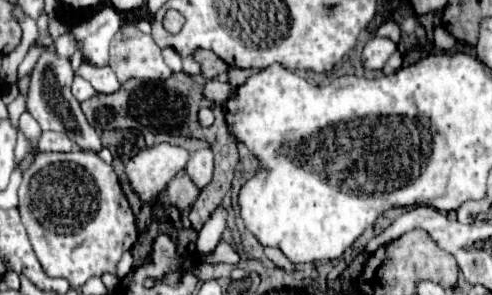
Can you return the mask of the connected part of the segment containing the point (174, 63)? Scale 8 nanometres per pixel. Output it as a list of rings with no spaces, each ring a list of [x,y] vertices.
[[[165,48],[165,50],[163,50],[163,58],[165,58],[167,66],[169,66],[173,72],[181,72],[181,60],[179,60],[179,56],[177,56],[175,50]]]

